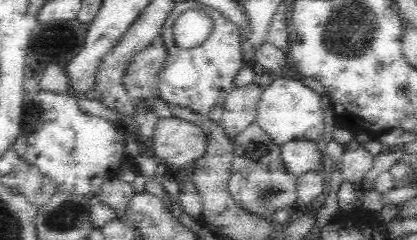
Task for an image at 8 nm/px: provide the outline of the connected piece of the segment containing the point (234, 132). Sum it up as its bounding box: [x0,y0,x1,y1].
[218,85,262,140]

